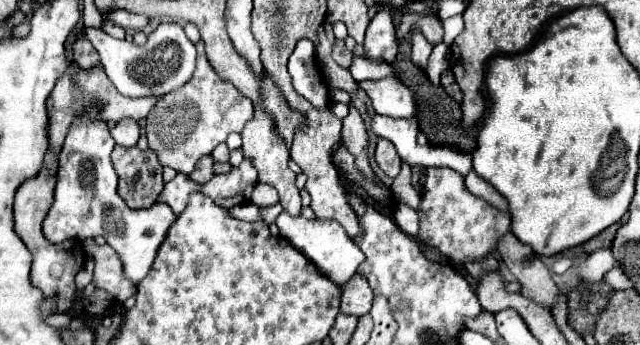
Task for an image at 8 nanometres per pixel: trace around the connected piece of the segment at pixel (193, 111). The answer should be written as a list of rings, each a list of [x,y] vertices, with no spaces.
[[[196,43],[196,47],[198,63],[194,77],[182,89],[164,95],[146,117],[148,147],[156,151],[162,167],[172,167],[184,175],[190,175],[198,159],[210,155],[214,147],[224,143],[230,133],[240,133],[254,117],[252,101],[214,73],[204,55],[204,43]]]

